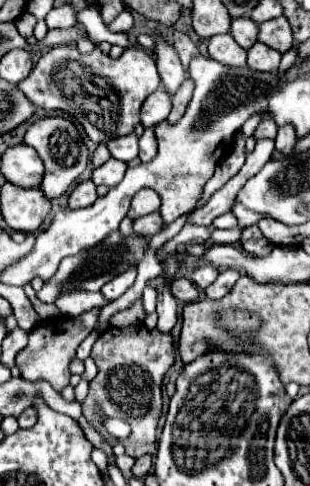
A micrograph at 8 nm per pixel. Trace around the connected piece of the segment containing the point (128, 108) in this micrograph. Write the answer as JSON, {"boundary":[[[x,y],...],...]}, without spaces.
{"boundary":[[[74,44],[54,46],[32,68],[30,76],[24,78],[20,90],[30,98],[32,104],[46,112],[62,110],[72,114],[82,124],[86,136],[96,142],[108,142],[126,136],[140,122],[140,106],[148,94],[160,86],[156,62],[142,48],[126,48],[120,58],[102,54],[96,46],[90,54],[82,54]]]}

